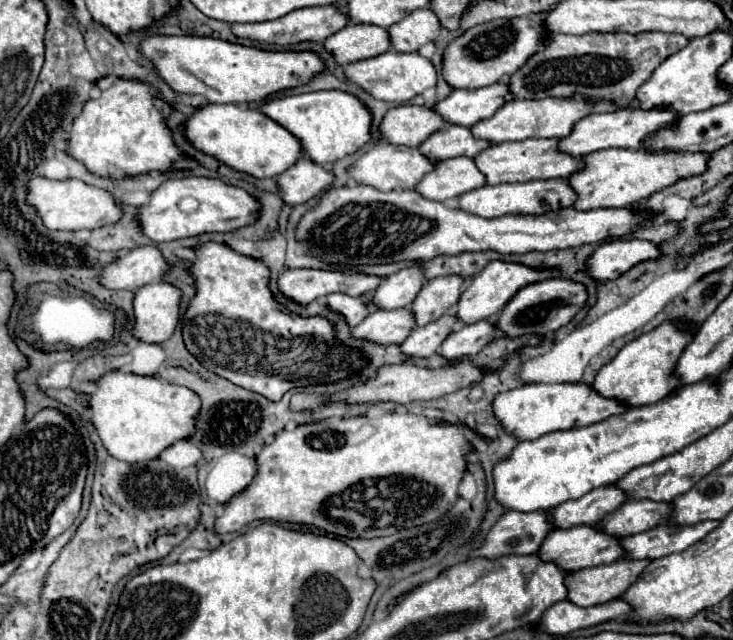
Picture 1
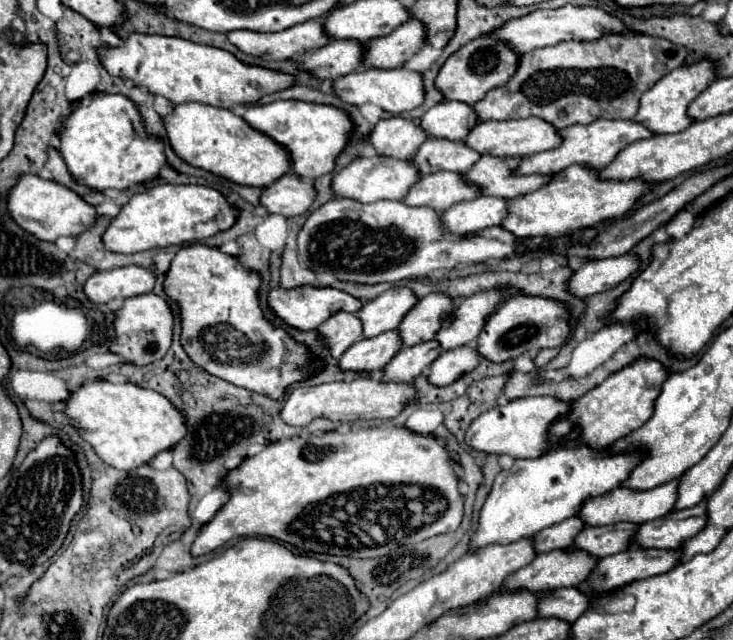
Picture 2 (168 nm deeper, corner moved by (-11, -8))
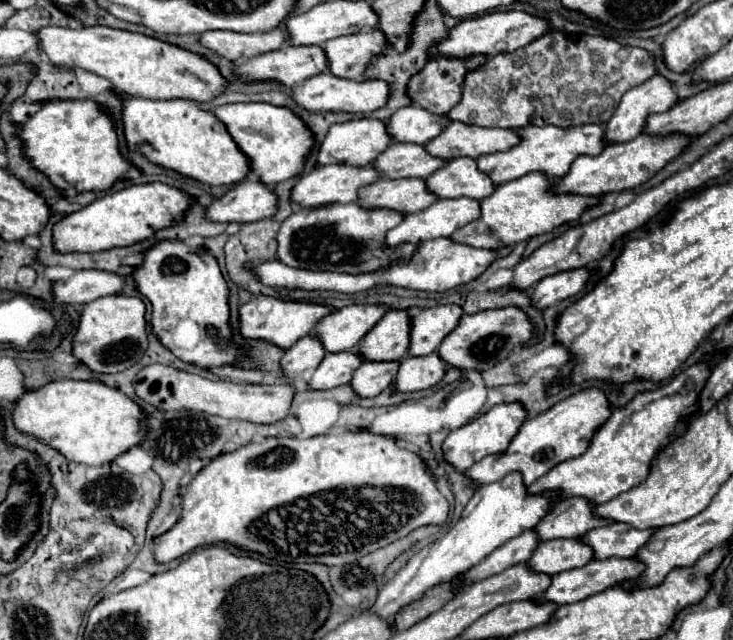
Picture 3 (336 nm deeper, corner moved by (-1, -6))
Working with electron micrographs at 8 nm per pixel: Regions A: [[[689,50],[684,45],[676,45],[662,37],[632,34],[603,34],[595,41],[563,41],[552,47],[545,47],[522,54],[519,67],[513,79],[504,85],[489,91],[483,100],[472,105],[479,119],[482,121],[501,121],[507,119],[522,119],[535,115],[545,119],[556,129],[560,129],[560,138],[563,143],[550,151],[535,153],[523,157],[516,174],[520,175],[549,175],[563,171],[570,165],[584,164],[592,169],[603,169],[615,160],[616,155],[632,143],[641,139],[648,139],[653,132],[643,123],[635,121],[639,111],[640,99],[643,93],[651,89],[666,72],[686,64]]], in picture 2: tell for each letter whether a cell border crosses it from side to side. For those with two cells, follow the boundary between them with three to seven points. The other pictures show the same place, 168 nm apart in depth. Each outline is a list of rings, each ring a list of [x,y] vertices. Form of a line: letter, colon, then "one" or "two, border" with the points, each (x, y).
A: two, border (633, 120), (597, 118), (593, 122), (571, 124), (560, 130)

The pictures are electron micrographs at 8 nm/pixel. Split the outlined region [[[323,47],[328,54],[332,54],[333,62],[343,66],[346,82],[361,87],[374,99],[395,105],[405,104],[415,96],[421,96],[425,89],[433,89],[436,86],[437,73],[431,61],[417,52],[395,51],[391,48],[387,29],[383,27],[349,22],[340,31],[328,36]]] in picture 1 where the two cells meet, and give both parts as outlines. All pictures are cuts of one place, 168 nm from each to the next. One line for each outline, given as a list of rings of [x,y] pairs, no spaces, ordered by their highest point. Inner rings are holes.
[[[349,22],[340,31],[328,36],[323,47],[332,54],[333,62],[344,66],[386,53],[391,44],[387,29]]]
[[[394,48],[376,57],[344,65],[343,72],[346,82],[361,87],[374,99],[392,102],[395,105],[408,103],[415,96],[421,96],[425,89],[435,88],[437,82],[436,68],[428,58],[421,57],[417,52],[400,53]]]

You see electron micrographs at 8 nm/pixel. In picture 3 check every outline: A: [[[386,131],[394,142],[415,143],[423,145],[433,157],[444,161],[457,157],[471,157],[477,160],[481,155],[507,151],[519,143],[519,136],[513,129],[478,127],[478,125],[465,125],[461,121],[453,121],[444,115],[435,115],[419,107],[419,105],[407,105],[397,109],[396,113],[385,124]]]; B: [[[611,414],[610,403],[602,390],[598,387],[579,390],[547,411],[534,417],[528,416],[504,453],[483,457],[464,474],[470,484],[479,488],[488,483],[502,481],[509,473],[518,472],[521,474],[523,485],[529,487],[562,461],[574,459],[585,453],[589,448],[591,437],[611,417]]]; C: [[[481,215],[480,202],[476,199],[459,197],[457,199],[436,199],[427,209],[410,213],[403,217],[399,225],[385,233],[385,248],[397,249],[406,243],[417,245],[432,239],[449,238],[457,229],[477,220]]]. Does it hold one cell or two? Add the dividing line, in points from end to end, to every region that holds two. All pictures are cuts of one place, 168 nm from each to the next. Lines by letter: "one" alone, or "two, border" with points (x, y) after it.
A: two, border (450, 120), (437, 134), (424, 146)
B: one
C: one

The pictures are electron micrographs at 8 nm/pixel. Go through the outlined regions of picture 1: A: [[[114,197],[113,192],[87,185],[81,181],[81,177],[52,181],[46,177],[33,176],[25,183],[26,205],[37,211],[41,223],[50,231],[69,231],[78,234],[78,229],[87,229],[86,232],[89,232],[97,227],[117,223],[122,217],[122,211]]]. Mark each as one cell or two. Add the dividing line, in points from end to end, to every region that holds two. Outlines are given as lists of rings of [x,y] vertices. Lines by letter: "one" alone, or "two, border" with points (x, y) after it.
A: one

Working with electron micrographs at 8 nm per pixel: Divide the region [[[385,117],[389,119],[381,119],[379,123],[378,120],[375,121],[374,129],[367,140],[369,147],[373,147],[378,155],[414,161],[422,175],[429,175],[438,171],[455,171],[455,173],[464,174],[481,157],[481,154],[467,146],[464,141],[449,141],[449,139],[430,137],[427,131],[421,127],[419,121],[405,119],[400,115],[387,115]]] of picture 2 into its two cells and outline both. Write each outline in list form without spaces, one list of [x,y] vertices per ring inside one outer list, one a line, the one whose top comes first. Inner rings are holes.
[[[387,115],[389,119],[375,121],[374,129],[367,142],[378,155],[413,160],[416,151],[430,136],[424,131],[419,121],[413,121],[398,116]]]
[[[427,138],[413,157],[422,175],[438,171],[455,171],[464,174],[479,161],[481,154],[467,146],[464,141]]]

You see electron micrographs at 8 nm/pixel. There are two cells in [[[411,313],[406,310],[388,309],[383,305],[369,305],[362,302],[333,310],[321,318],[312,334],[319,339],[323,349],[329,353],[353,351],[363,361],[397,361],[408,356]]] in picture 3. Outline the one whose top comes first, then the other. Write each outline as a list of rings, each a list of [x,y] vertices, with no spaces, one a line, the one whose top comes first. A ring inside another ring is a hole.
[[[362,302],[333,310],[321,318],[312,334],[319,339],[329,353],[353,351],[361,338],[383,318],[387,306],[369,305]]]
[[[388,309],[373,329],[361,338],[354,350],[363,361],[397,361],[408,356],[411,313]]]

